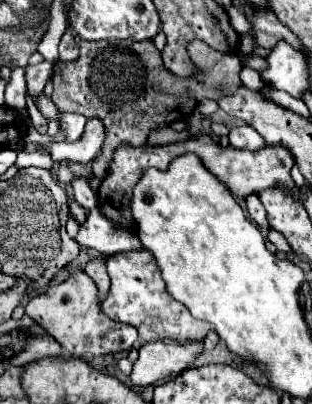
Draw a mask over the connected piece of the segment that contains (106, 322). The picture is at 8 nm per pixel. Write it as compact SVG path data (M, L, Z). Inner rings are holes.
M79 272L59 284L51 284L49 288L33 296L25 308L25 314L41 324L63 346L65 352L85 356L87 360L103 354L131 350L137 342L137 330L133 330L133 326L119 324L101 312L97 302L97 286L85 272Z

